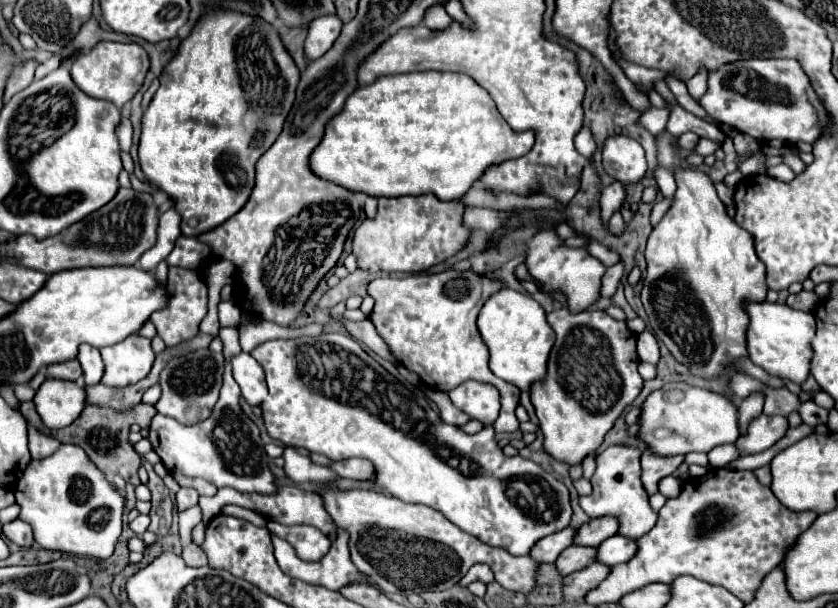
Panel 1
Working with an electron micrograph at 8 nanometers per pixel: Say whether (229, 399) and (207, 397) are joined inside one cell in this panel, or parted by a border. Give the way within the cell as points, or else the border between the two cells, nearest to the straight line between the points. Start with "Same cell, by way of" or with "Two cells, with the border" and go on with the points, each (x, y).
Two cells, with the border (174, 419), (185, 425), (198, 425), (211, 416), (222, 387), (224, 359)

